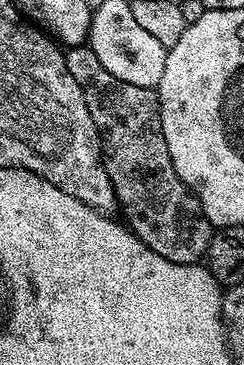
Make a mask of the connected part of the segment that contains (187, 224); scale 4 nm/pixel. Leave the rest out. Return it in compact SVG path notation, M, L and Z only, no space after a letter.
M87 44L71 46L64 58L70 75L74 75L86 95L86 107L90 107L90 115L96 130L100 132L100 155L104 158L104 170L110 175L119 212L124 212L128 220L125 221L127 228L131 229L132 235L139 239L141 245L146 246L149 253L162 255L164 261L178 263L181 267L192 267L203 262L208 244L212 242L214 227L206 219L200 200L188 190L182 179L178 179L174 171L174 163L162 135L159 96L151 89L134 87L134 83L122 83L122 79L110 75L110 71L98 63L98 55L94 55Z

